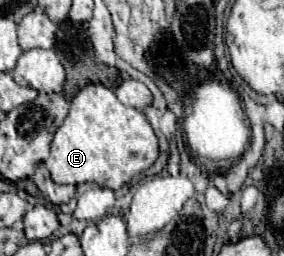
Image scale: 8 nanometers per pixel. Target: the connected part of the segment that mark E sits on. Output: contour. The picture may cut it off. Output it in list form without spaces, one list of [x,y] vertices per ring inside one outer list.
[[[86,85],[72,99],[70,113],[58,127],[50,157],[44,161],[54,183],[98,183],[100,187],[120,189],[134,175],[146,171],[158,159],[158,139],[146,115],[118,101],[104,85]]]

